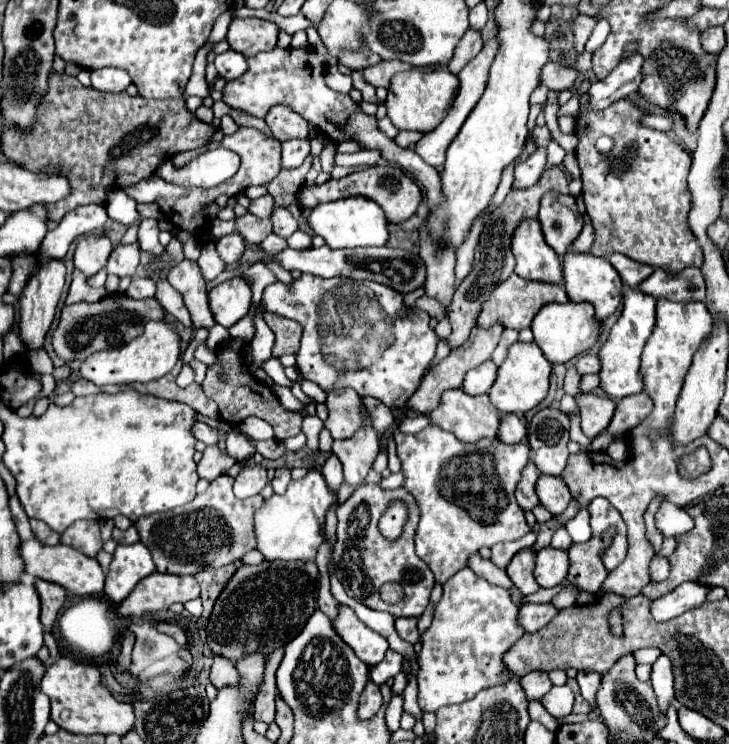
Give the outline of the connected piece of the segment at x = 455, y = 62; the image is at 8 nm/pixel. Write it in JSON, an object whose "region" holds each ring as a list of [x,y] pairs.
{"region":[[[470,28],[470,30],[464,34],[464,38],[460,40],[460,44],[458,44],[452,60],[448,62],[448,70],[450,70],[452,74],[458,74],[458,72],[480,52],[480,48],[482,48],[482,36],[480,36],[480,32],[474,32],[474,30]]]}

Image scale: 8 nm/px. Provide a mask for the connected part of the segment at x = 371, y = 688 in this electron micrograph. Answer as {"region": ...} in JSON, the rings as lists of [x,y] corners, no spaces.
{"region":[[[370,682],[370,684],[366,686],[366,692],[362,692],[362,700],[360,700],[360,710],[358,710],[358,714],[360,714],[362,718],[368,718],[368,716],[372,716],[374,712],[378,712],[380,706],[382,706],[380,688],[378,688],[374,682]]]}

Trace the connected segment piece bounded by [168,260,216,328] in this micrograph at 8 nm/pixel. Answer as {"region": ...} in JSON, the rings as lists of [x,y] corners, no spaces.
{"region":[[[182,260],[176,264],[168,274],[168,282],[184,296],[184,304],[190,310],[192,324],[196,328],[212,328],[216,324],[208,308],[206,280],[196,262]]]}

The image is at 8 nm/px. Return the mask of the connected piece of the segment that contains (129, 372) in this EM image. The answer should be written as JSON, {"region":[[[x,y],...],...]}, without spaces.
{"region":[[[154,320],[146,324],[146,330],[142,336],[134,338],[122,348],[116,350],[104,350],[98,354],[88,356],[80,364],[80,378],[94,382],[96,386],[106,386],[106,384],[130,384],[130,382],[152,382],[168,374],[174,364],[180,358],[180,336],[178,332],[166,322],[166,320]]]}

